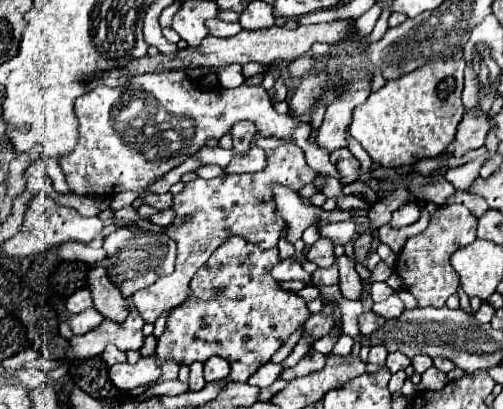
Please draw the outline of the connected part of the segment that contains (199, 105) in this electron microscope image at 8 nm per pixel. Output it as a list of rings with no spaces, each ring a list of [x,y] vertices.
[[[160,72],[160,74],[142,74],[128,80],[126,86],[110,88],[110,86],[96,86],[88,90],[74,102],[74,114],[78,118],[78,144],[66,156],[60,158],[60,168],[66,176],[70,192],[82,196],[102,196],[102,190],[110,190],[110,194],[118,194],[124,190],[134,190],[144,194],[146,188],[170,172],[174,166],[182,164],[186,158],[194,156],[208,140],[220,140],[236,122],[250,120],[256,124],[256,130],[264,138],[280,138],[292,140],[306,156],[310,168],[318,174],[326,174],[332,178],[340,178],[338,168],[330,162],[330,154],[324,148],[318,148],[314,140],[310,140],[310,124],[302,122],[294,116],[282,116],[274,110],[270,96],[260,86],[238,86],[232,90],[216,88],[216,90],[198,90],[186,76],[186,72]]]

